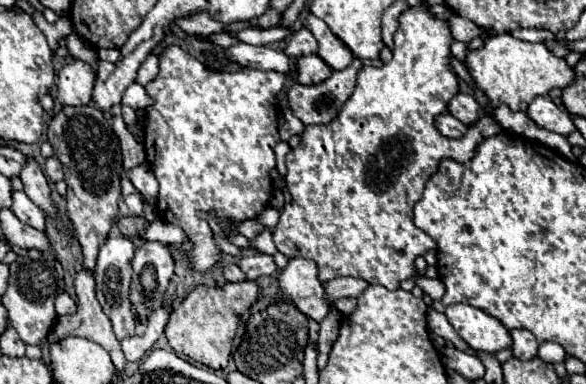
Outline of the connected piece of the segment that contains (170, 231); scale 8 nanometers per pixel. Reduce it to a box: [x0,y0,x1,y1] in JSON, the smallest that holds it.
[145,220,189,246]

